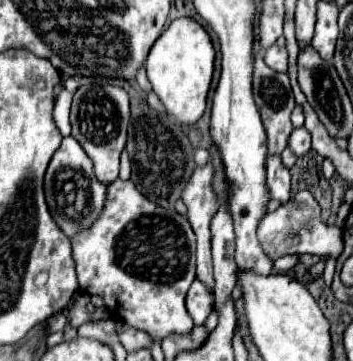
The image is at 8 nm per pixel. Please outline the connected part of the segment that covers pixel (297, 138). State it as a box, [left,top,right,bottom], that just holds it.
[287,127,311,157]

